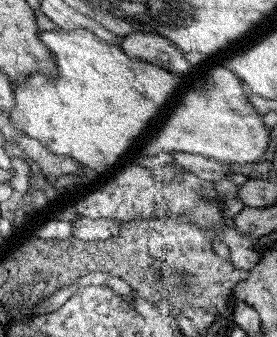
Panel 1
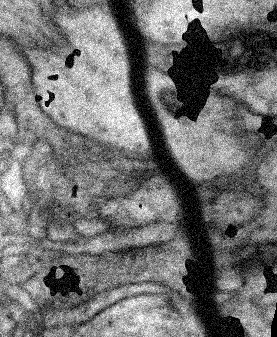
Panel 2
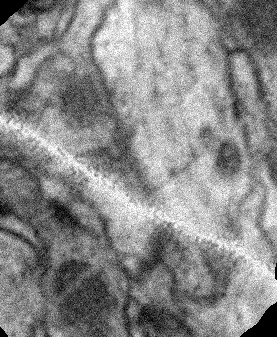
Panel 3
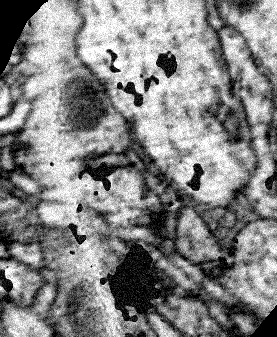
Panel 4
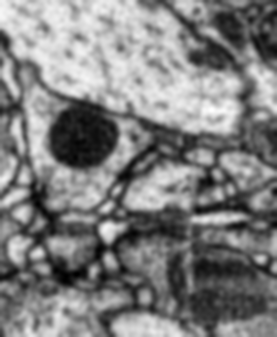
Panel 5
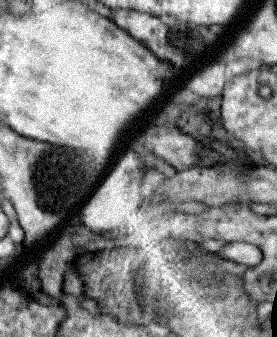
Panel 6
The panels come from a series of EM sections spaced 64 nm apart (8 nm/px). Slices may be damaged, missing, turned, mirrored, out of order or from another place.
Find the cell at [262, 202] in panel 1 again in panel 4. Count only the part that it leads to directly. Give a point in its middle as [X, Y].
[194, 240]

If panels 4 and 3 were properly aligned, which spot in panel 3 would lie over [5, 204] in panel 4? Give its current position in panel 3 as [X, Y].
[9, 174]

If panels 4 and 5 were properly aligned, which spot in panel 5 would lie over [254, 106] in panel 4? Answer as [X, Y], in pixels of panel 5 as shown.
[225, 35]

